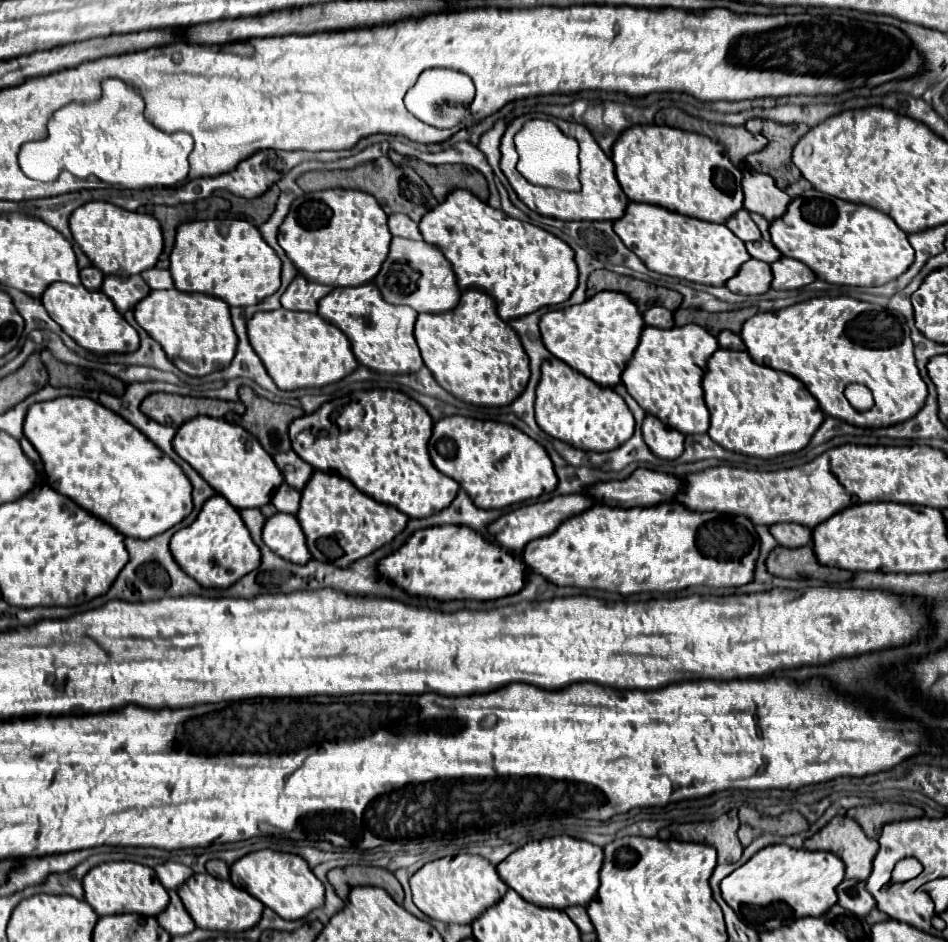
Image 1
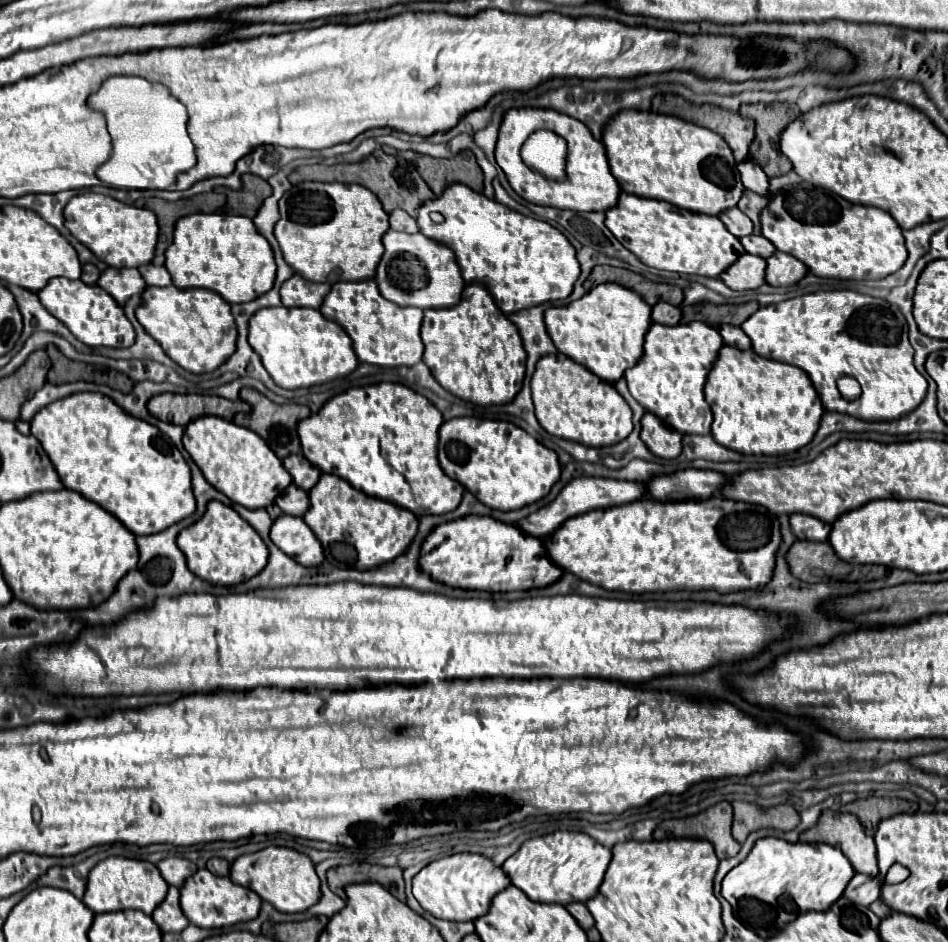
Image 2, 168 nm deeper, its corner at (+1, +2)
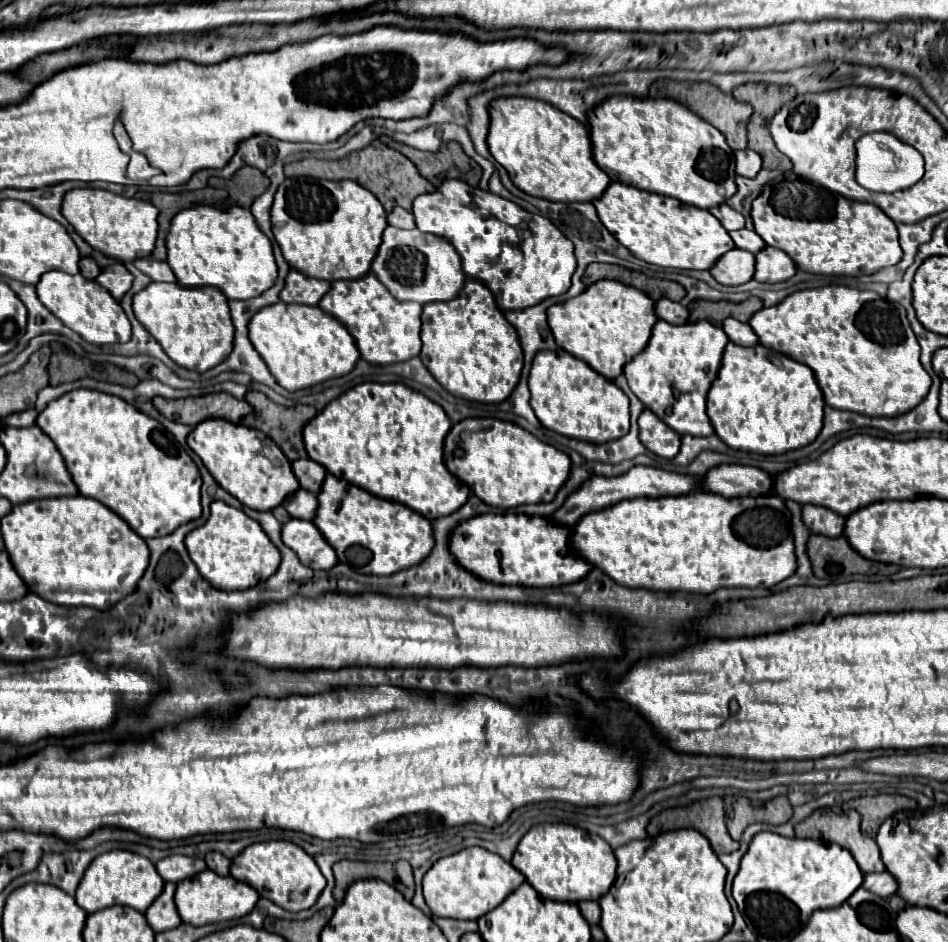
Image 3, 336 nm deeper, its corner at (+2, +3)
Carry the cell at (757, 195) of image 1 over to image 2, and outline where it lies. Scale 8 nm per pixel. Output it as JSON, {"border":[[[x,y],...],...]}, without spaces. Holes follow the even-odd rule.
{"border":[[[743,161],[737,165],[739,173],[741,173],[741,181],[745,185],[745,189],[757,193],[757,195],[769,195],[769,177],[765,175],[765,171],[755,165],[753,161]]]}

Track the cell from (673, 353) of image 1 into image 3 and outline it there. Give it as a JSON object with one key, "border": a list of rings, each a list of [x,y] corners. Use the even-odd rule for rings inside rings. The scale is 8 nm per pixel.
{"border":[[[658,320],[648,346],[624,366],[624,376],[642,404],[658,414],[672,430],[682,436],[710,436],[714,428],[706,416],[706,394],[716,380],[726,344],[726,332],[706,320],[682,326]]]}

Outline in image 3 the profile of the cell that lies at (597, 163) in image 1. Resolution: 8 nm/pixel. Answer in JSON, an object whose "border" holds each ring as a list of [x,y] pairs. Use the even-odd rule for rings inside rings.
{"border":[[[524,96],[496,98],[488,110],[488,150],[520,190],[554,202],[590,202],[604,194],[610,178],[596,166],[590,136],[582,122],[542,100]]]}

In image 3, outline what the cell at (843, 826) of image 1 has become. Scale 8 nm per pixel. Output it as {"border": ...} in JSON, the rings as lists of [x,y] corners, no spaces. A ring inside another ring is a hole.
{"border":[[[820,808],[820,810],[814,810],[806,820],[796,824],[794,828],[796,828],[798,838],[820,838],[820,840],[834,842],[834,844],[840,844],[842,848],[850,850],[864,874],[866,872],[882,872],[882,870],[886,870],[884,862],[880,858],[880,848],[878,848],[876,840],[870,838],[870,836],[864,836],[860,832],[860,814],[856,810],[850,810],[850,814],[848,814],[848,812],[834,812],[830,808]]]}

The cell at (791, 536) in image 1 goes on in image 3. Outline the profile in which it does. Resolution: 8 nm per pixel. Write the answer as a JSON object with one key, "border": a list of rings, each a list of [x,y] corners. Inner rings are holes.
{"border":[[[806,504],[802,508],[802,520],[814,534],[824,534],[828,538],[842,536],[844,522],[846,522],[846,518],[834,514],[834,510],[824,506],[814,506],[814,504]]]}

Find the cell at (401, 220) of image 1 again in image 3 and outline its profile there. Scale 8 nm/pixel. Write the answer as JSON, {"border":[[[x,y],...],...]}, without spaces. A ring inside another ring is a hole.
{"border":[[[396,206],[390,214],[388,214],[388,224],[390,226],[396,226],[396,228],[416,228],[416,222],[414,222],[414,216],[412,212]]]}

